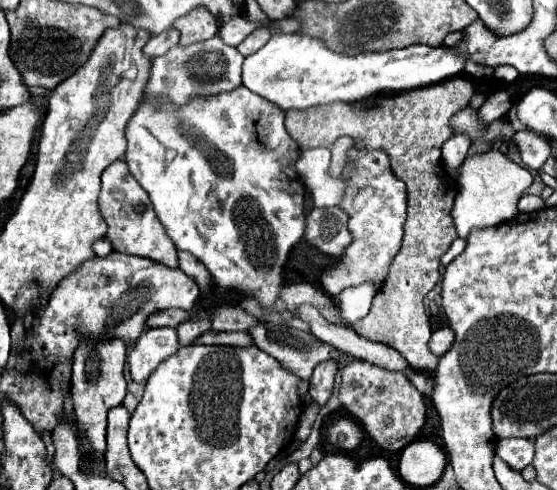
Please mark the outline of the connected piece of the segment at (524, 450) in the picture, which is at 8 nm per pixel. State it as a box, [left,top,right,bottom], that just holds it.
[495,438,535,472]

